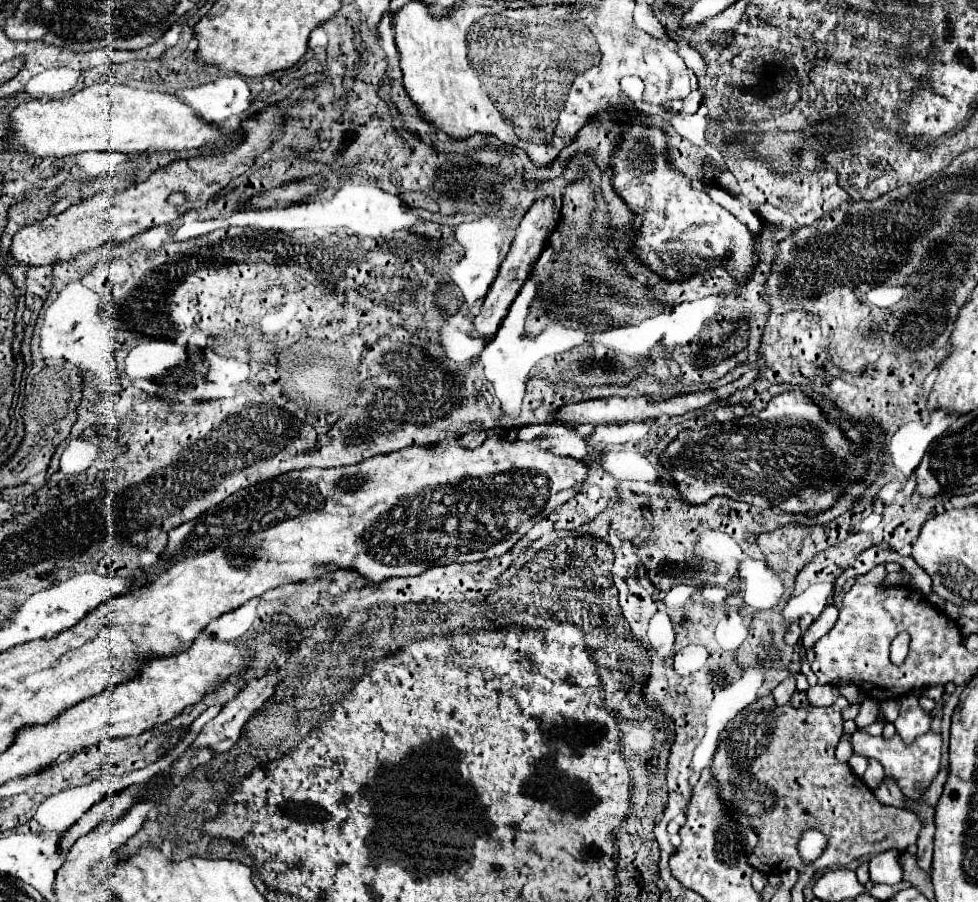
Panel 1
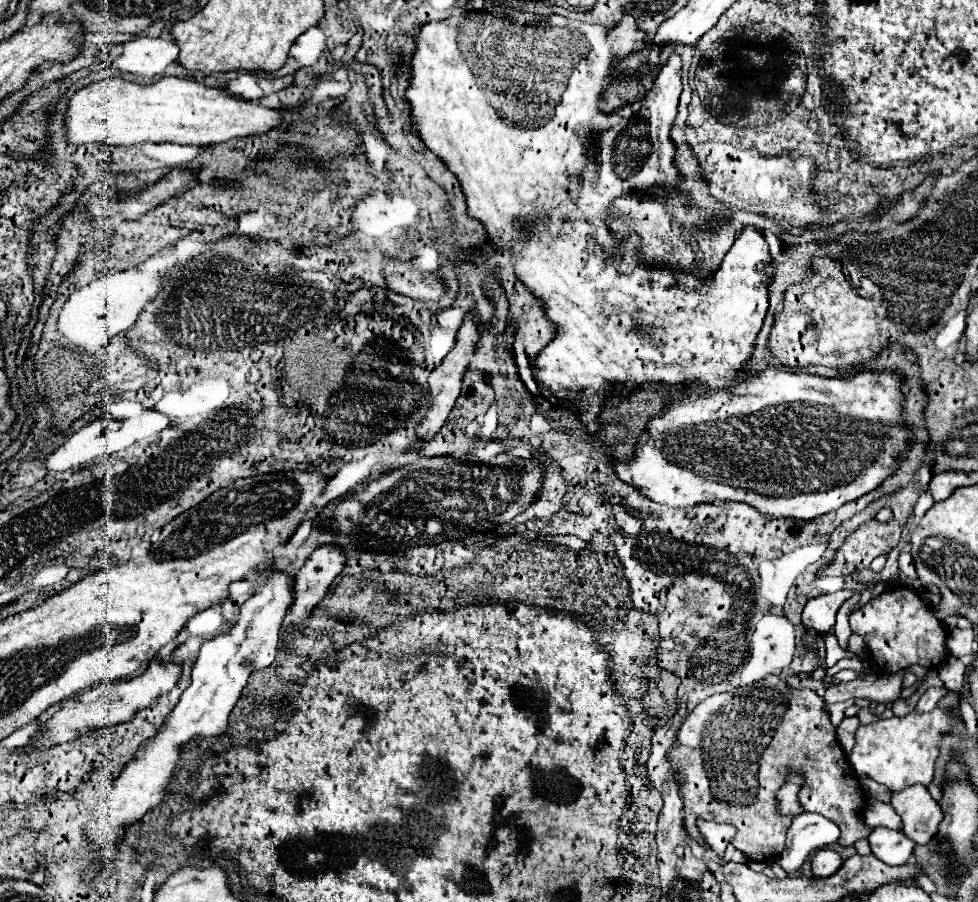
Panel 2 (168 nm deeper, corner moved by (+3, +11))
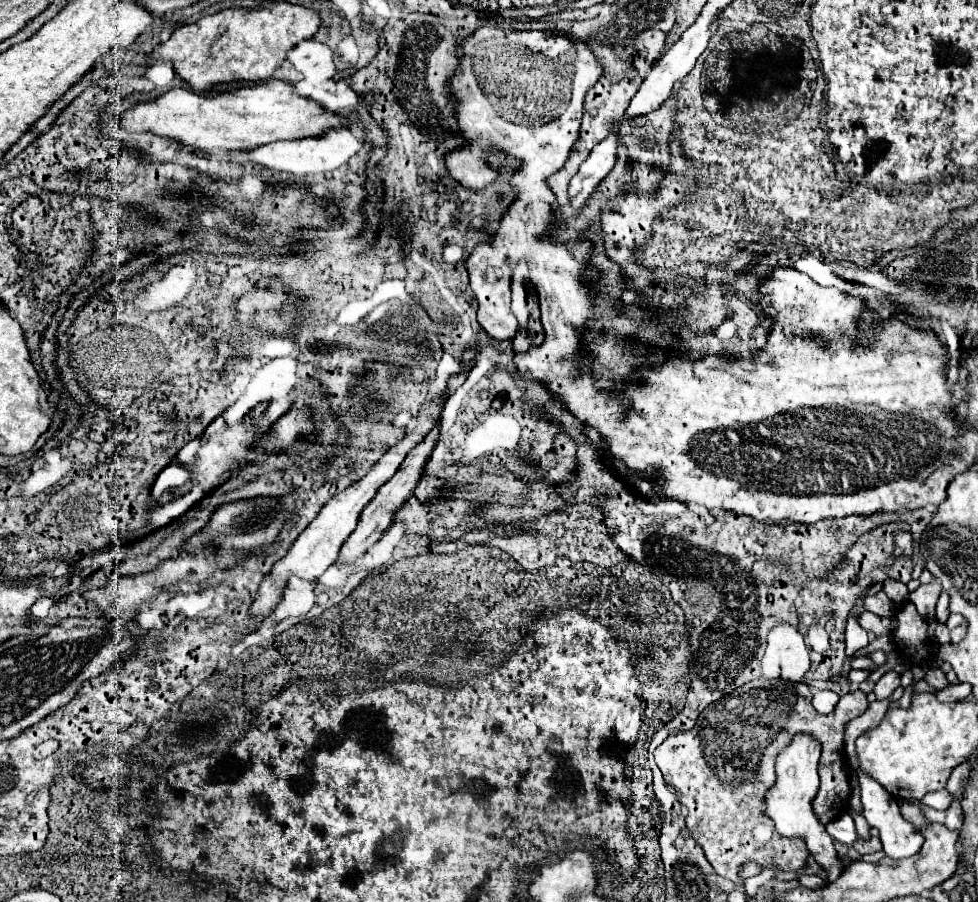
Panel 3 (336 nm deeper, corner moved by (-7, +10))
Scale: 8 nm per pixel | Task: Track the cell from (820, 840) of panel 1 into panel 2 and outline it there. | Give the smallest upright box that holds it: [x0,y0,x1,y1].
[778,812,840,876]

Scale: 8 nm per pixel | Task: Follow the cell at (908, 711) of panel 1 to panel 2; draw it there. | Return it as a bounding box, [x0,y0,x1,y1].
[916,688,946,712]

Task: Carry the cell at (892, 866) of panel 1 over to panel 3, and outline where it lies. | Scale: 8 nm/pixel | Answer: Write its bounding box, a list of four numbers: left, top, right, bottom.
[858,773,924,859]

